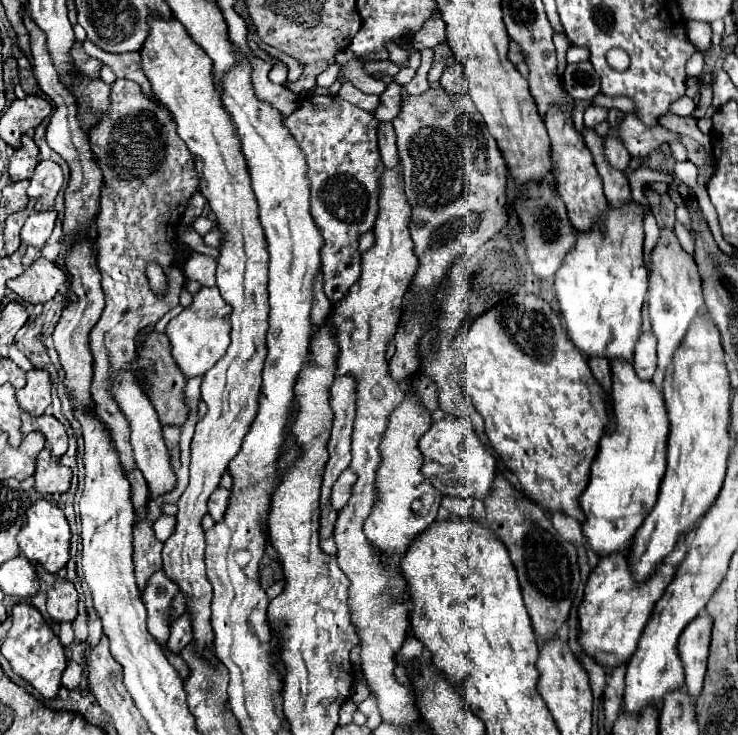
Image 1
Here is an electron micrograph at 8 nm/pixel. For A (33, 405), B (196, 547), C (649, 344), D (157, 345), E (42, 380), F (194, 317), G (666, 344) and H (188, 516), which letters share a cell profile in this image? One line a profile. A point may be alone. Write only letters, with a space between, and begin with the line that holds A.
A E
B H
C
D
F
G

